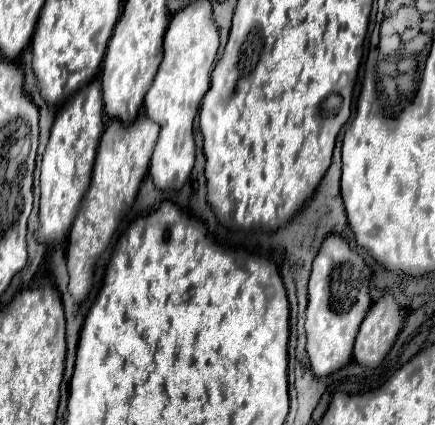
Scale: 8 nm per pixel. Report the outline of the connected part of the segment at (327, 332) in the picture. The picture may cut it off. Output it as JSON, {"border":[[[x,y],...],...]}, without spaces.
{"border":[[[331,233],[325,237],[309,277],[309,305],[305,321],[307,355],[315,377],[327,377],[349,363],[359,325],[371,307],[369,279],[371,269],[349,249],[341,235]]]}

